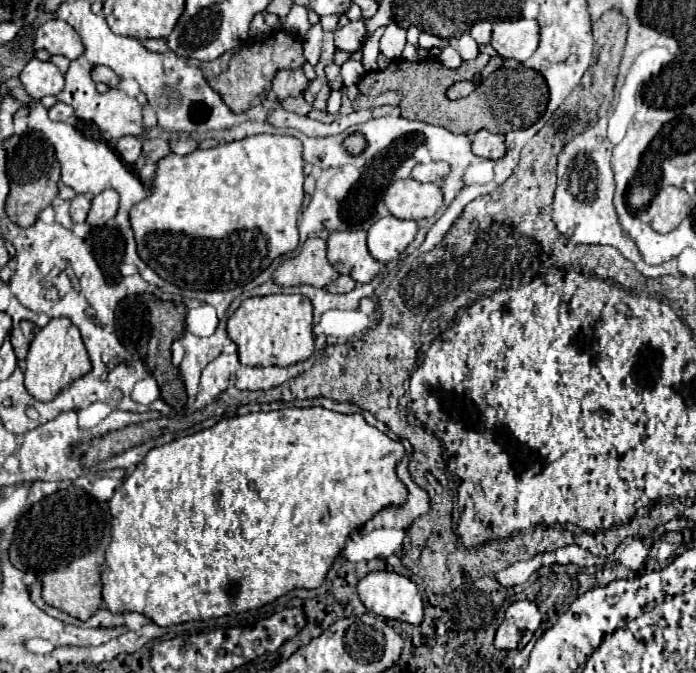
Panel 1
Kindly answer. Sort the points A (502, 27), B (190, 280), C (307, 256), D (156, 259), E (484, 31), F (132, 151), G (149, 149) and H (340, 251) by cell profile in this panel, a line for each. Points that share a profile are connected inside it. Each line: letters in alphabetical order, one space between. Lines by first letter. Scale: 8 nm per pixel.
A
B D
C
E
F
G
H

